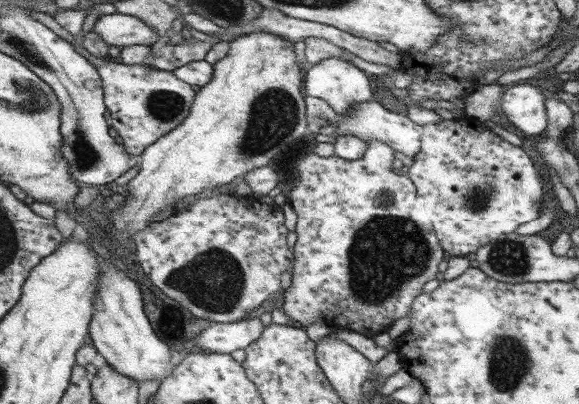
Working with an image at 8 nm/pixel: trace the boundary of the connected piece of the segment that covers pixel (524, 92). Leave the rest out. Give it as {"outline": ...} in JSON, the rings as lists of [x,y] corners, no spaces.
{"outline":[[[508,86],[502,97],[501,110],[526,135],[540,135],[548,126],[546,98],[537,86]]]}

